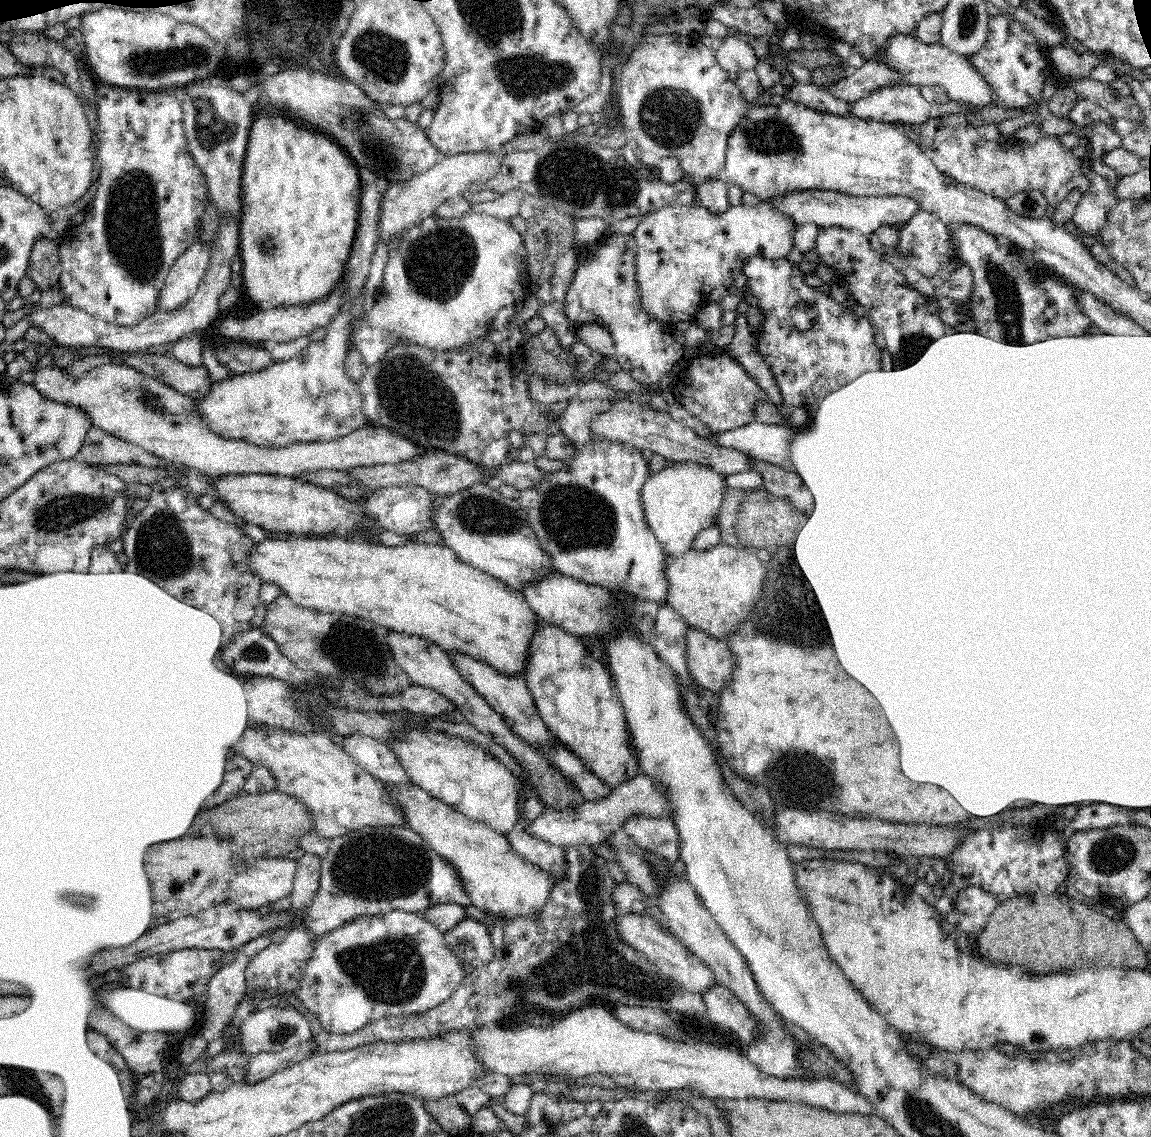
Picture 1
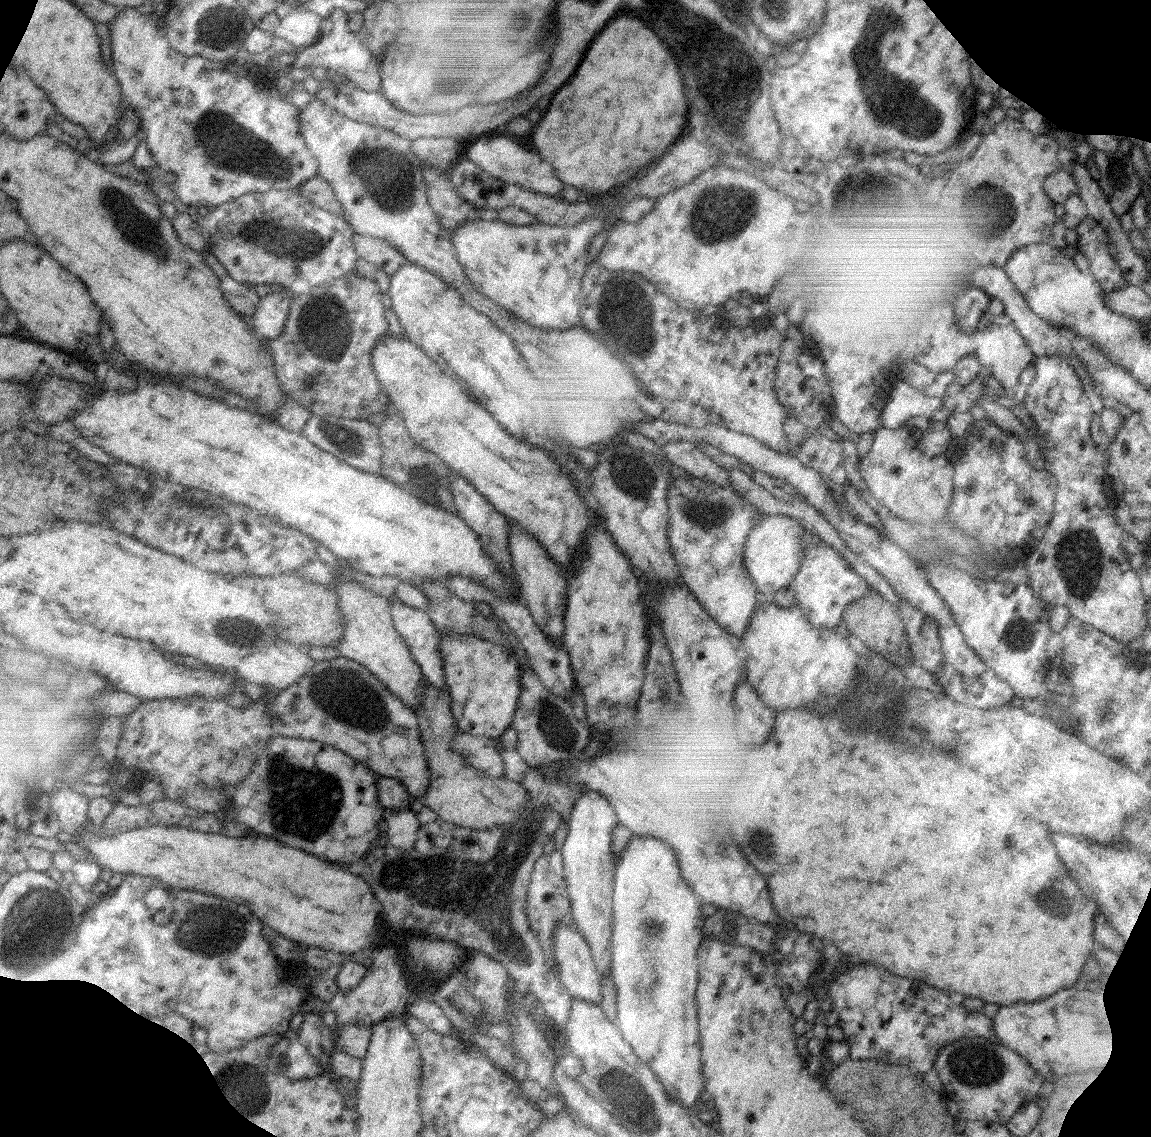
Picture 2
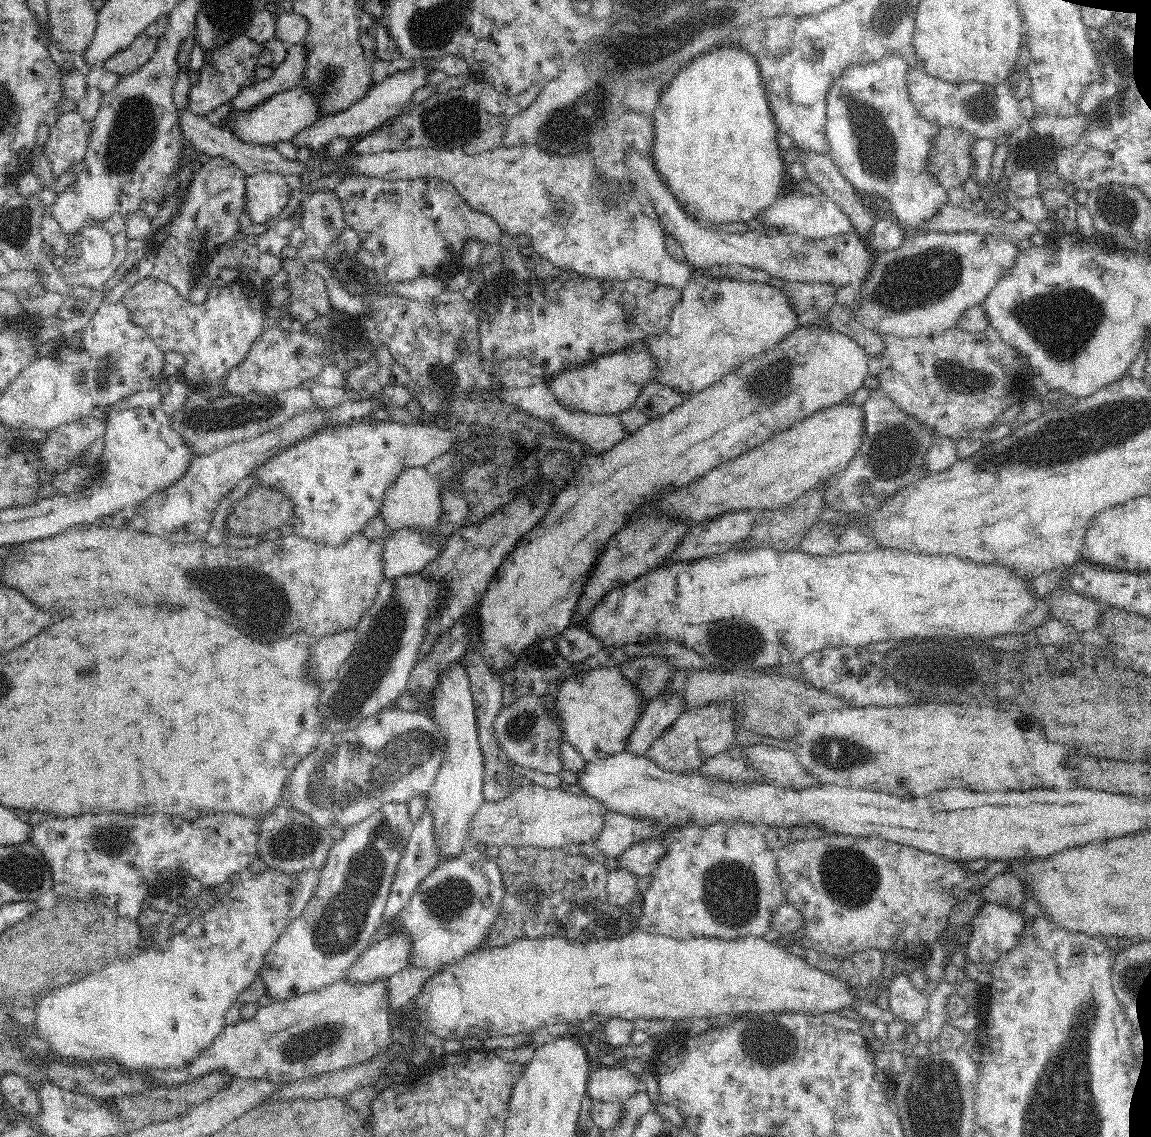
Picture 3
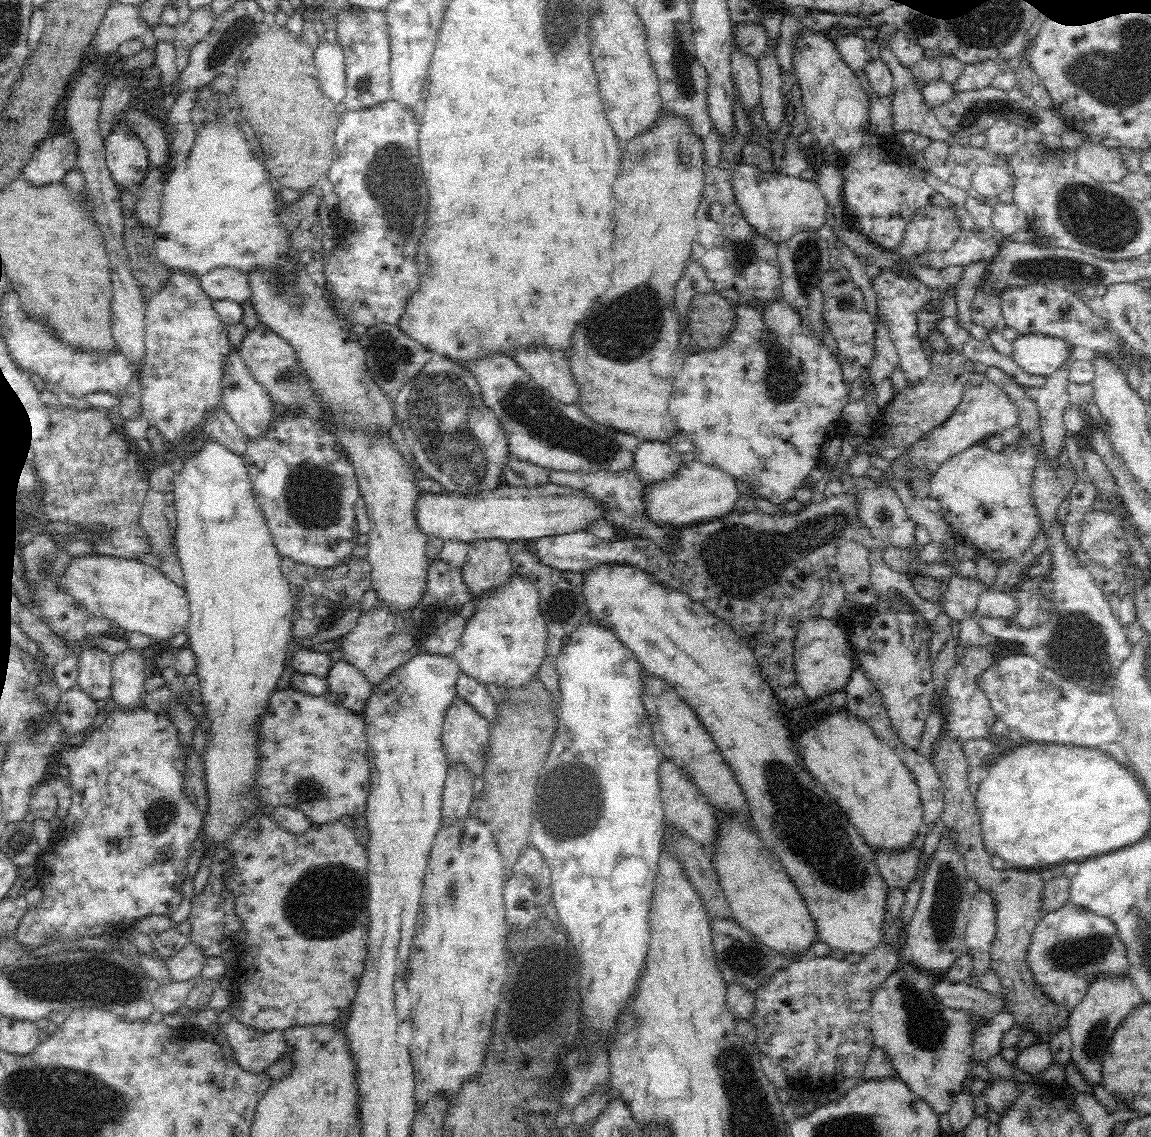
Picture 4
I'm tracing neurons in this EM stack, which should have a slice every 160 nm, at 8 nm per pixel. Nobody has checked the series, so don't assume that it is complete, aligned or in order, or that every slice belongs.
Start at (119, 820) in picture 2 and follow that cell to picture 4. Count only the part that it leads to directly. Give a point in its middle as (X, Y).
(185, 965)

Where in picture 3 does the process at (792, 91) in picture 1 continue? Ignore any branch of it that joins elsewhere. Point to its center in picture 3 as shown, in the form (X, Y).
(226, 71)

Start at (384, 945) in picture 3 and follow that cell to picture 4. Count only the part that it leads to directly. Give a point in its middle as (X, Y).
(250, 407)

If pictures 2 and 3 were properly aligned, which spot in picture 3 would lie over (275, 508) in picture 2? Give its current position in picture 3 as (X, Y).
(874, 630)

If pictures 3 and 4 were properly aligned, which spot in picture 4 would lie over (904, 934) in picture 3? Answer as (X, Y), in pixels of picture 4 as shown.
(267, 956)

